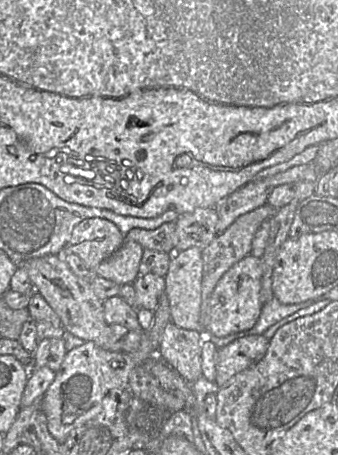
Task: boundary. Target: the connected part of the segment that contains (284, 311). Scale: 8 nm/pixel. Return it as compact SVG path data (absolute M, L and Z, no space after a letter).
M276 297L272 298L263 304L259 319L251 329L222 337L219 340L213 340L214 344L219 348L240 337L262 335L268 328L276 324L278 321L302 308L308 307L314 302L315 301L306 301L298 304L282 304Z

